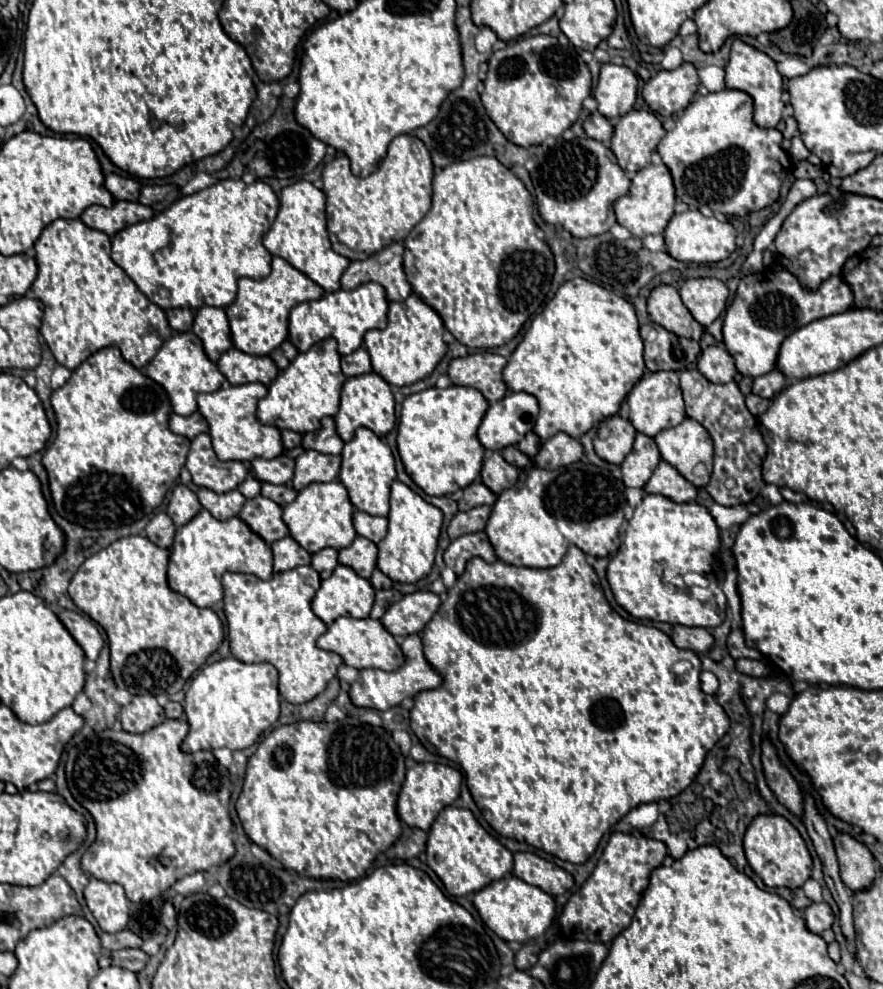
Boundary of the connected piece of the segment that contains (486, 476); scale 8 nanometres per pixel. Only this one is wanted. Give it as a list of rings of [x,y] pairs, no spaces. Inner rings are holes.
[[[493,452],[483,462],[481,482],[487,488],[491,488],[495,494],[499,494],[499,492],[515,486],[515,480],[519,480],[519,472],[523,472],[523,468],[507,464],[507,460],[503,460],[503,456],[499,452]]]

